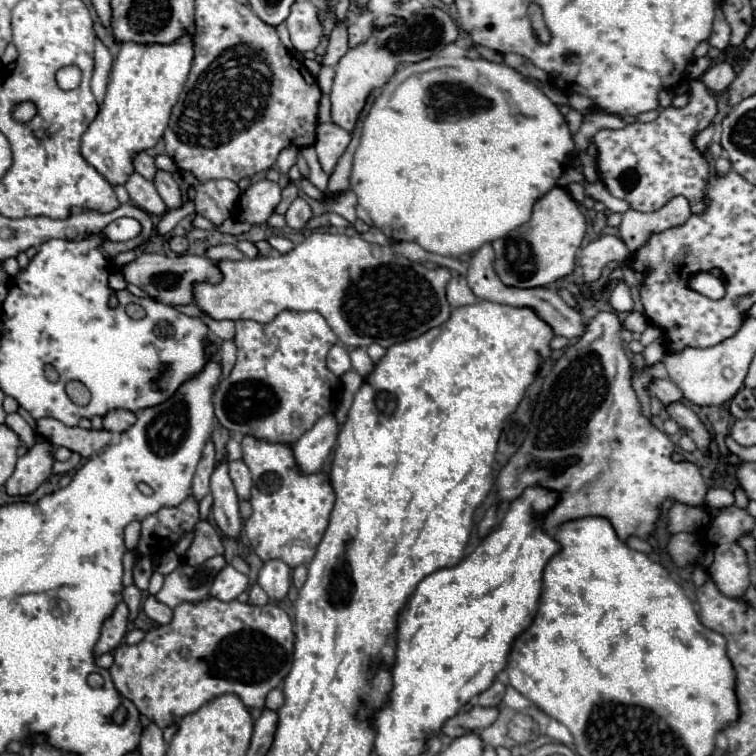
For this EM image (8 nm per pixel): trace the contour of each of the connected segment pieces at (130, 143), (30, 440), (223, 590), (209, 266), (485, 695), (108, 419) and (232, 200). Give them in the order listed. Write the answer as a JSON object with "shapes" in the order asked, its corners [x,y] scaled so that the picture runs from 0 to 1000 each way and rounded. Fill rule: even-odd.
{"shapes":[[[[242,44],[224,60],[181,60],[176,54],[163,57],[147,91],[136,142],[107,187],[107,202],[112,213],[120,216],[147,245],[163,245],[179,226],[176,205],[202,194],[213,184],[216,173],[221,171],[226,144],[247,107],[253,81],[253,44]]],[[[15,546],[15,549],[9,549],[9,554],[7,554],[7,560],[28,578],[28,583],[30,583],[30,589],[33,591],[41,591],[44,586],[46,586],[46,578],[44,578],[44,567],[41,567],[41,562],[25,549],[25,546]]],[[[300,747],[290,761],[284,763],[279,774],[279,790],[292,792],[292,795],[308,795],[313,792],[316,784],[321,784],[329,774],[329,763],[316,758],[311,750]]],[[[184,335],[179,345],[173,345],[163,353],[163,364],[165,364],[168,374],[176,374],[176,377],[192,382],[205,398],[213,398],[226,406],[255,401],[255,377],[258,374],[292,372],[292,358],[290,358],[287,348],[274,340],[263,340],[263,337],[221,340],[221,337],[208,337],[208,335]]],[[[655,901],[647,911],[642,911],[634,919],[634,933],[636,935],[657,935],[668,919],[668,906],[663,901]]],[[[149,541],[136,552],[136,565],[149,573],[163,573],[179,560],[179,546],[168,541]]],[[[242,229],[242,237],[261,250],[258,279],[276,290],[282,298],[292,298],[298,290],[313,284],[313,266],[319,261],[319,250],[311,239],[290,237],[263,242],[253,229]]]]}

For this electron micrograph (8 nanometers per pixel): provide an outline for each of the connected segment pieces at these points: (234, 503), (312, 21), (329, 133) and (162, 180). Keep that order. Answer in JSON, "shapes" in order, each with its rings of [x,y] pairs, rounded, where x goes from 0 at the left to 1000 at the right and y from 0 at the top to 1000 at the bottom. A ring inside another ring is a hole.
{"shapes":[[[[300,604],[284,618],[282,631],[278,634],[278,652],[284,660],[280,668],[280,683],[290,700],[303,708],[313,710],[319,702],[319,684],[316,684],[316,660],[308,647],[308,636],[303,631]]],[[[390,1],[382,22],[377,25],[385,57],[393,67],[414,67],[427,46],[419,12],[409,1]]],[[[425,163],[419,165],[419,181],[417,181],[417,200],[419,210],[425,216],[425,224],[430,229],[438,229],[446,210],[454,205],[464,187],[464,176],[451,171],[443,163]]],[[[210,224],[210,226],[205,229],[205,234],[202,234],[202,245],[205,245],[208,255],[213,258],[213,263],[218,266],[218,271],[221,271],[224,276],[239,274],[239,269],[242,269],[242,263],[239,263],[239,250],[237,250],[234,237],[231,237],[226,229]]]]}

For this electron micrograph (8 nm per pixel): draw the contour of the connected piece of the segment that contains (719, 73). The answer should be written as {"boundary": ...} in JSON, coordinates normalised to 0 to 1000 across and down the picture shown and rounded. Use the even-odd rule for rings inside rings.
{"boundary":[[[946,83],[927,102],[933,115],[940,120],[948,120],[948,123],[959,120],[970,110],[970,104],[972,104],[972,94],[970,94],[967,83]]]}

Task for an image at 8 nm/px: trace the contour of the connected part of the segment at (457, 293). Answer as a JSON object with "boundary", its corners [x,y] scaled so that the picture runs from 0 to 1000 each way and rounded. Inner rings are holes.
{"boundary":[[[612,364],[599,366],[594,372],[594,377],[591,377],[591,398],[594,398],[597,406],[612,406],[612,403],[631,401],[631,393],[626,393],[626,385],[620,382]]]}

